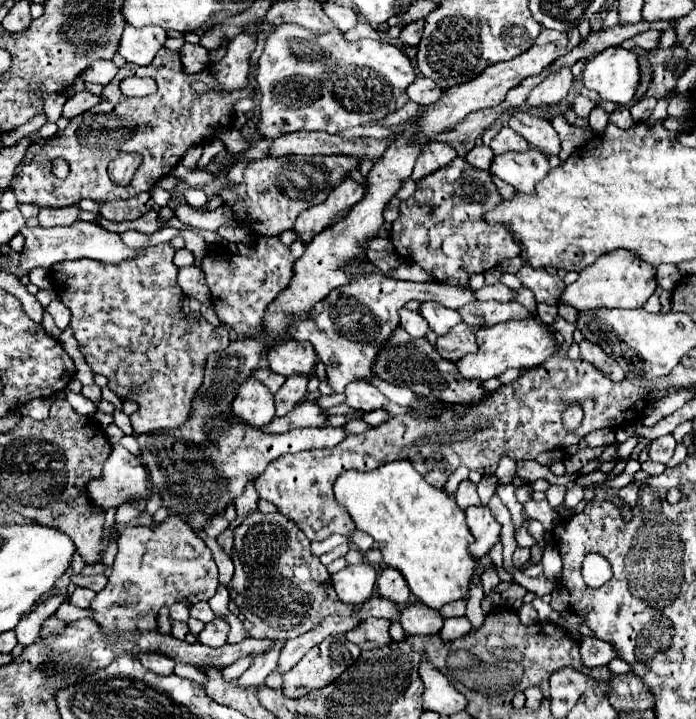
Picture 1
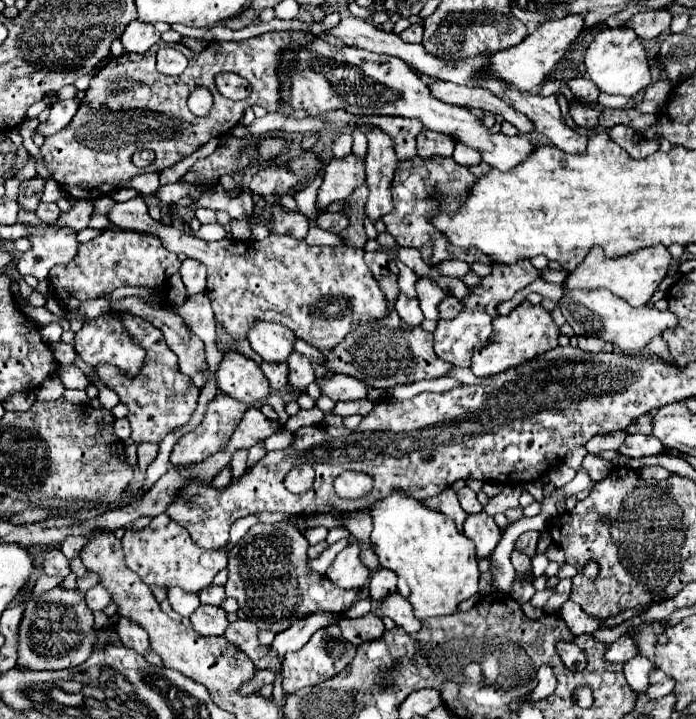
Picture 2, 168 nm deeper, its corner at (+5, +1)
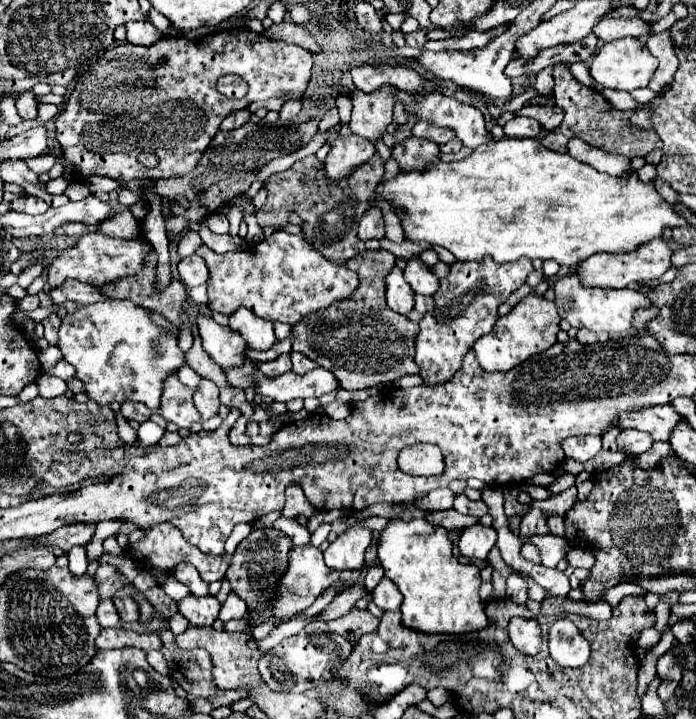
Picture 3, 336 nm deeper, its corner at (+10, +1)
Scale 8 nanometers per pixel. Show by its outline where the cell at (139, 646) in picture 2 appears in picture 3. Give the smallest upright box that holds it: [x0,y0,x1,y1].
[112,597,140,621]

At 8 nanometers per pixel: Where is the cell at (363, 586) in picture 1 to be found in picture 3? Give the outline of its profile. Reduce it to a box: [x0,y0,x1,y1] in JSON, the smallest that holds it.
[324,525,372,569]

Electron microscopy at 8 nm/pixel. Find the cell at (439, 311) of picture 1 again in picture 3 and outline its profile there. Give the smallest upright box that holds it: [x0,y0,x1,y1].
[404,259,438,295]

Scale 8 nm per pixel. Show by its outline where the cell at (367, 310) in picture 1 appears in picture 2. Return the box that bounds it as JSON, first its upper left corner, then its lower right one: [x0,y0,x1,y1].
[109,197,389,353]

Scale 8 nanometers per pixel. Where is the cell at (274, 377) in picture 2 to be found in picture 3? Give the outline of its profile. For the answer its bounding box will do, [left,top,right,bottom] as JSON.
[260,355,292,377]

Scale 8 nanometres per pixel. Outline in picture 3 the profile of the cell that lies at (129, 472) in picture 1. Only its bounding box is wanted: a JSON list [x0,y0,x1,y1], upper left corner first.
[137,420,166,448]

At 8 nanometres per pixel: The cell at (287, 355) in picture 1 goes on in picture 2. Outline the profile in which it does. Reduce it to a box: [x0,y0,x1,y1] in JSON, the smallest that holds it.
[247,321,295,363]

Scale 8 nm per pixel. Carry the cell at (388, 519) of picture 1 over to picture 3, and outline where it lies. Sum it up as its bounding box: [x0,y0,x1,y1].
[378,519,492,635]

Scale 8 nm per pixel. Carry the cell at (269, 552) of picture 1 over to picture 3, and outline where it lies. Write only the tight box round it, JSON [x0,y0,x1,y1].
[226,529,292,605]

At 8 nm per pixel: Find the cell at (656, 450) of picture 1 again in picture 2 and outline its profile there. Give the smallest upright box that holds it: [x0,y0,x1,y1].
[619,435,665,457]

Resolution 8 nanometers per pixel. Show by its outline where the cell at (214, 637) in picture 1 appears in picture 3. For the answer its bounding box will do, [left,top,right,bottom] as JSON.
[178,595,220,627]

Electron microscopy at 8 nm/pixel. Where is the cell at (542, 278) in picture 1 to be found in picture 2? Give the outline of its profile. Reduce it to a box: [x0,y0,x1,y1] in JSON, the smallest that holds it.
[433,261,541,367]

